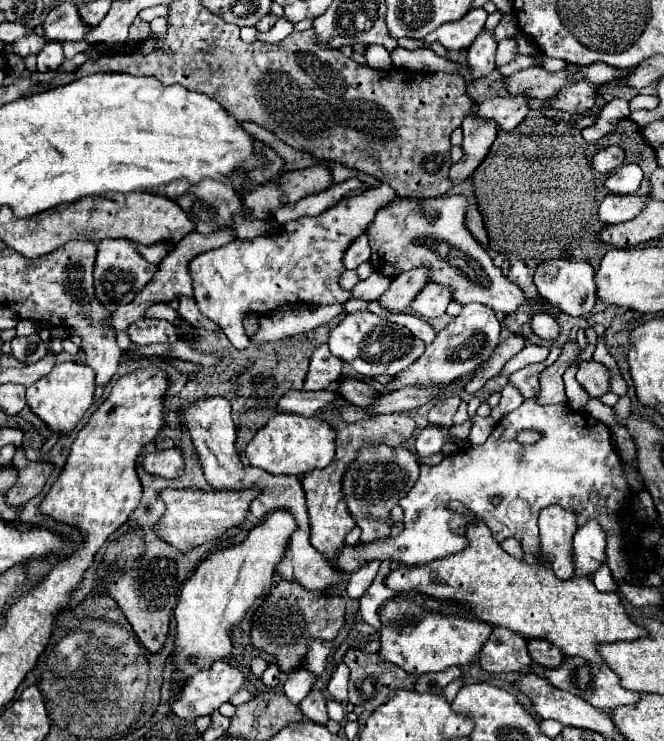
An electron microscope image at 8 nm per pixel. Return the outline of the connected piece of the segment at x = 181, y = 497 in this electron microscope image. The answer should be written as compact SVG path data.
M162 489L160 499L166 505L164 515L160 521L154 523L156 535L176 547L178 551L186 553L206 541L222 537L228 529L240 527L248 513L250 513L250 503L258 497L256 489L220 489L220 491L200 491L200 489Z

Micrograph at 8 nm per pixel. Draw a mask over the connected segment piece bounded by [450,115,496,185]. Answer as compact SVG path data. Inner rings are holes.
M466 115L462 131L464 131L464 143L462 143L464 157L450 169L450 179L454 185L462 183L476 171L476 167L484 161L484 157L490 151L490 145L496 139L494 123L486 123L474 115Z

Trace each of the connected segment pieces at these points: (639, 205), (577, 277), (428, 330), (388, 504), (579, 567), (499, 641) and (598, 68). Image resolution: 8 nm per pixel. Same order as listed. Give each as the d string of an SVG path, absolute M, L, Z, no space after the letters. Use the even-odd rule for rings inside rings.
M606 195L600 207L600 221L604 223L624 223L640 215L648 199L640 195Z
M550 259L550 261L538 265L534 283L536 283L540 295L544 299L548 299L550 303L554 303L560 311L564 311L566 315L572 315L572 317L582 317L582 315L588 315L598 301L598 297L596 297L598 289L594 283L594 275L596 275L596 271L586 261Z
M368 301L368 309L372 309L374 313L378 313L381 317L386 317L388 321L407 327L414 336L424 341L426 345L431 344L435 339L436 333L432 327L415 315L390 313L385 309L380 309L378 307L378 301Z
M370 445L358 451L358 457L348 465L344 473L342 491L344 491L350 513L354 513L356 523L362 529L360 545L366 545L366 543L372 543L390 535L390 525L386 521L376 521L376 519L388 519L394 503L398 503L402 495L406 495L414 487L418 477L420 477L418 457L410 453L406 447ZM366 513L372 519L366 519L364 517Z
M588 519L574 535L576 575L592 575L606 557L606 533L596 519Z
M494 627L478 653L478 665L488 673L508 673L532 663L526 639L506 627Z
M590 65L590 67L584 67L580 71L580 77L586 77L586 79L598 83L598 85L604 85L604 83L610 83L614 79L622 79L628 73L630 73L630 69L618 71L614 67L606 67L606 65Z

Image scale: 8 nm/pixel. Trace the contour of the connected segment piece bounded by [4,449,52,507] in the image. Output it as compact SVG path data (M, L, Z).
M22 449L14 453L10 465L18 471L18 481L12 489L4 493L4 499L12 507L22 507L26 501L30 501L42 491L46 479L52 473L52 467L44 461L28 461Z

